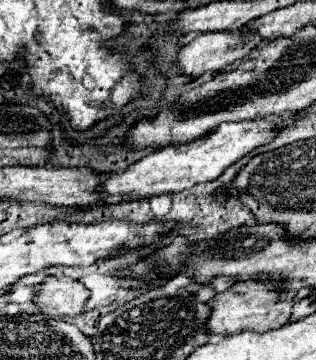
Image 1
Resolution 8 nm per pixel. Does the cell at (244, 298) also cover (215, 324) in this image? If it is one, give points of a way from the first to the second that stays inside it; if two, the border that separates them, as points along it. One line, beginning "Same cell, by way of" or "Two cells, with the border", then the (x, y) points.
Same cell, by way of (228, 307)

